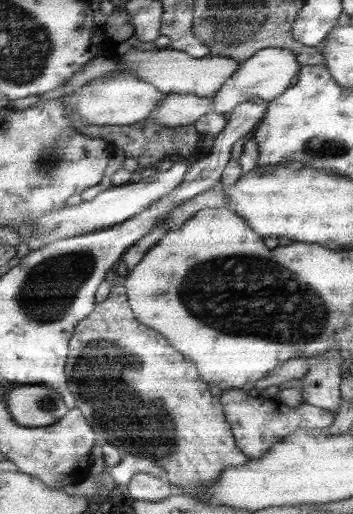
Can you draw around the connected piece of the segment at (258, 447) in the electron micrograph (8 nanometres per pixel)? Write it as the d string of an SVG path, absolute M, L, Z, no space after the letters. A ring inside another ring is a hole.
M242 388L222 390L222 404L226 408L226 420L230 420L230 426L234 428L236 446L242 454L248 456L248 460L262 458L274 444L282 442L296 430L326 430L330 424L334 424L332 414L310 404L302 402L296 408L286 408L276 400L260 400L258 396L252 398Z

